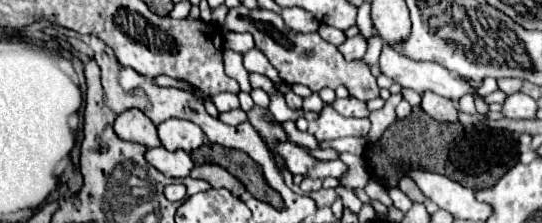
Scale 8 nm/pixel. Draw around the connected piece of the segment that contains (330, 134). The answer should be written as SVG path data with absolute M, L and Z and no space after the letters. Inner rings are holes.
M325 107L321 111L321 117L317 119L317 131L315 137L319 141L323 139L339 139L339 137L365 137L369 133L369 119L353 119L353 117L343 117L335 109Z

